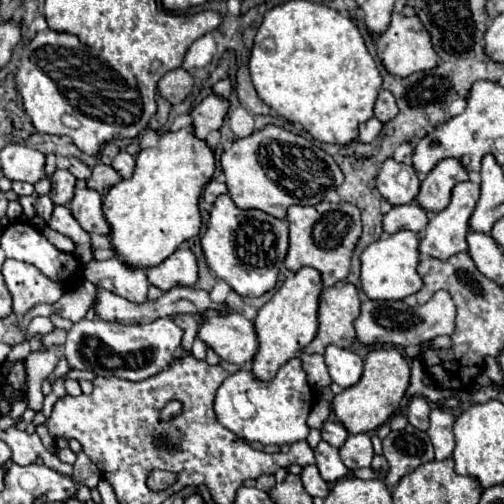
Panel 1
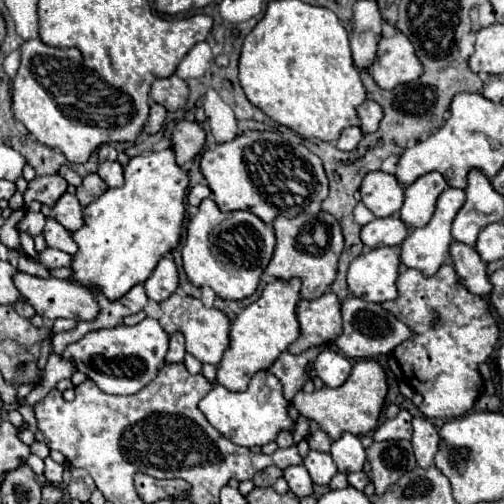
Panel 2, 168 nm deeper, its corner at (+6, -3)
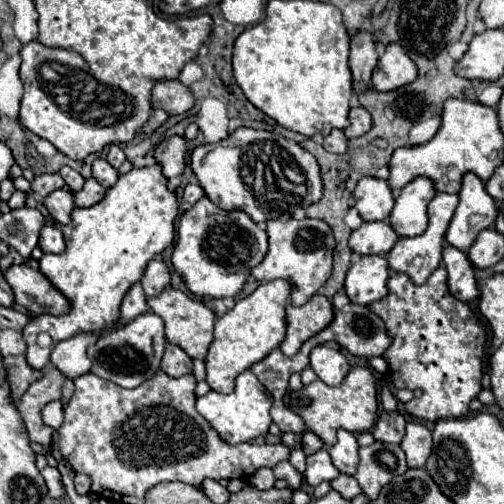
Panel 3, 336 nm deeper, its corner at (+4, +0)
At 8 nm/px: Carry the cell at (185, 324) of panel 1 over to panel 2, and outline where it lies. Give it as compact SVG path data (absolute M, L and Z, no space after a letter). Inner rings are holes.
M171 334L169 336L169 352L165 356L167 364L181 364L185 356L185 340L181 334Z

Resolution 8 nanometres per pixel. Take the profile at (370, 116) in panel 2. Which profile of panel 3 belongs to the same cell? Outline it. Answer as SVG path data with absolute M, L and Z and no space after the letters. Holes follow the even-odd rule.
M357 105L357 107L353 107L353 109L349 111L349 121L351 121L351 125L345 129L347 139L365 135L365 133L371 129L371 125L373 125L371 113L369 113L363 105Z

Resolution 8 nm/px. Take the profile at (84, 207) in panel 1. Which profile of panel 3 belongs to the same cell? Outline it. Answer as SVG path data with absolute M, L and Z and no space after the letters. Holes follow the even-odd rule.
M57 189L55 193L47 195L43 199L43 203L57 223L67 225L71 221L71 211L73 211L73 193L71 191Z

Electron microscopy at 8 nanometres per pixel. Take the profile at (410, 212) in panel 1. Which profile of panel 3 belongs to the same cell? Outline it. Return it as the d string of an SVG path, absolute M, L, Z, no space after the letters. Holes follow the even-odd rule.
M367 221L349 237L349 247L359 255L385 255L399 235L387 221Z

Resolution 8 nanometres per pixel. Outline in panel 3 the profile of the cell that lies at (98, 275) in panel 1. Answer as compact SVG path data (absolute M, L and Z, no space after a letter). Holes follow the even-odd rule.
M135 283L127 291L127 295L125 295L123 303L121 303L121 319L131 321L131 319L135 319L135 317L139 317L139 315L143 315L147 311L149 311L149 307L147 307L147 297L143 293L143 287L139 283Z

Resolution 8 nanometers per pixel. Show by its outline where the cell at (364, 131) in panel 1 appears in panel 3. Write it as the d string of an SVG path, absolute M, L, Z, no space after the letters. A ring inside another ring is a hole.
M333 129L333 131L325 137L323 147L325 147L327 151L331 151L331 153L345 153L345 151L347 151L347 143L349 143L349 139L345 137L345 133L343 133L341 129Z

